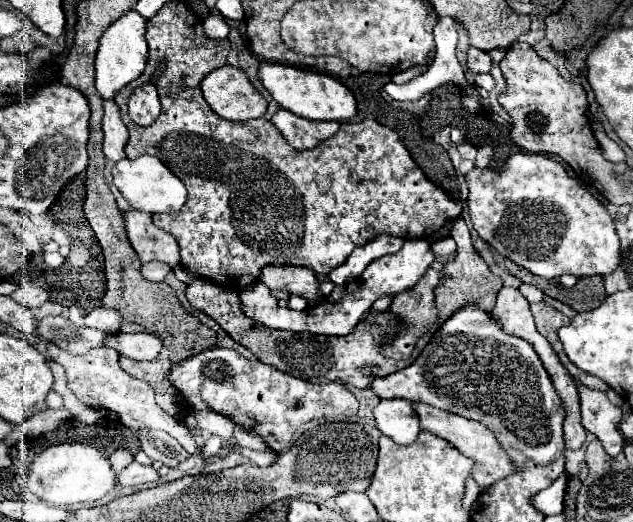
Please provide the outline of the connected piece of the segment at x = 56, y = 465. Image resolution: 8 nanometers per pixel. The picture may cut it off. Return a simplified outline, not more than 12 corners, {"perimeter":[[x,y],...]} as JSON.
{"perimeter":[[56,444],[28,470],[52,506],[104,498],[116,474],[104,450]]}

